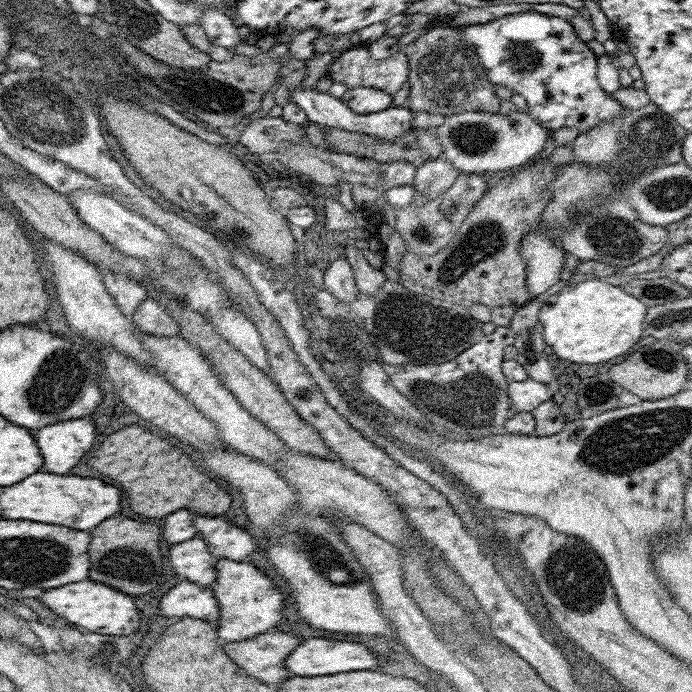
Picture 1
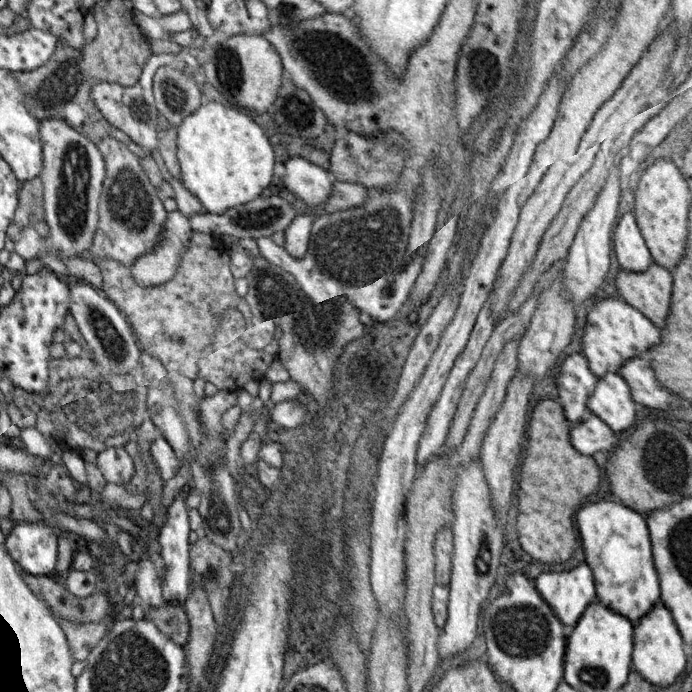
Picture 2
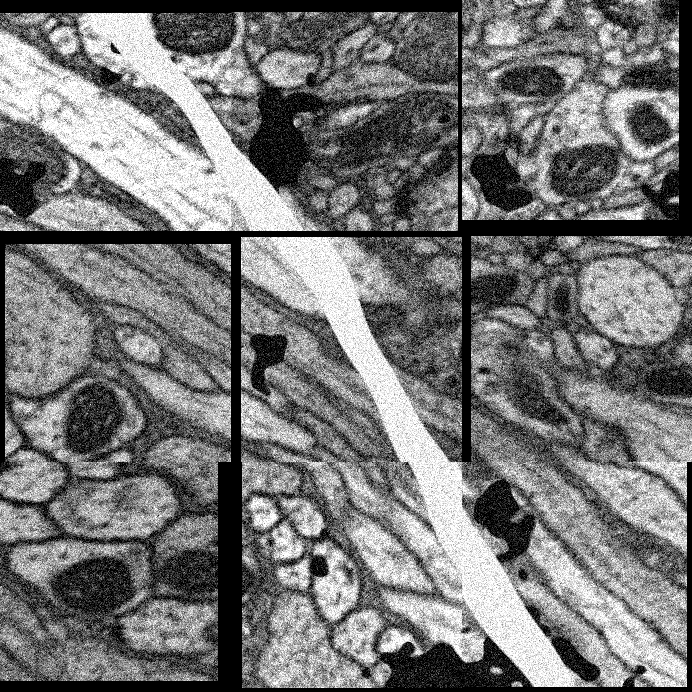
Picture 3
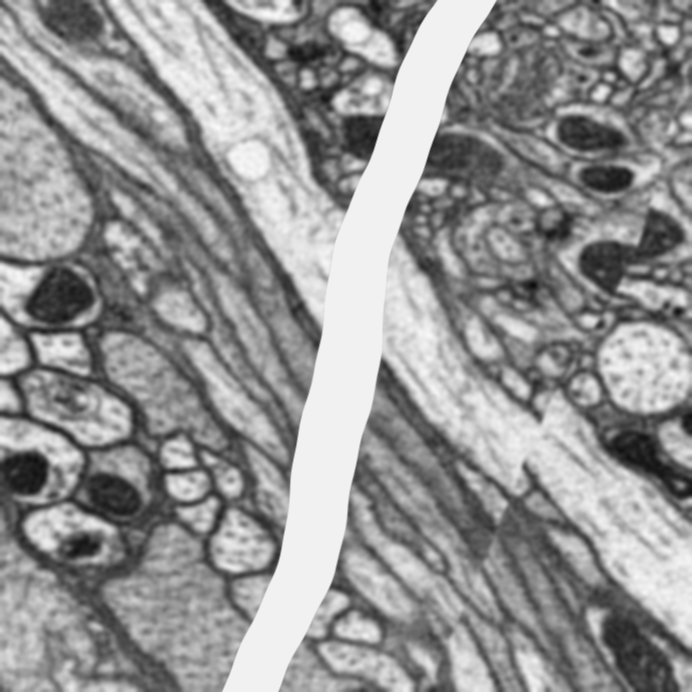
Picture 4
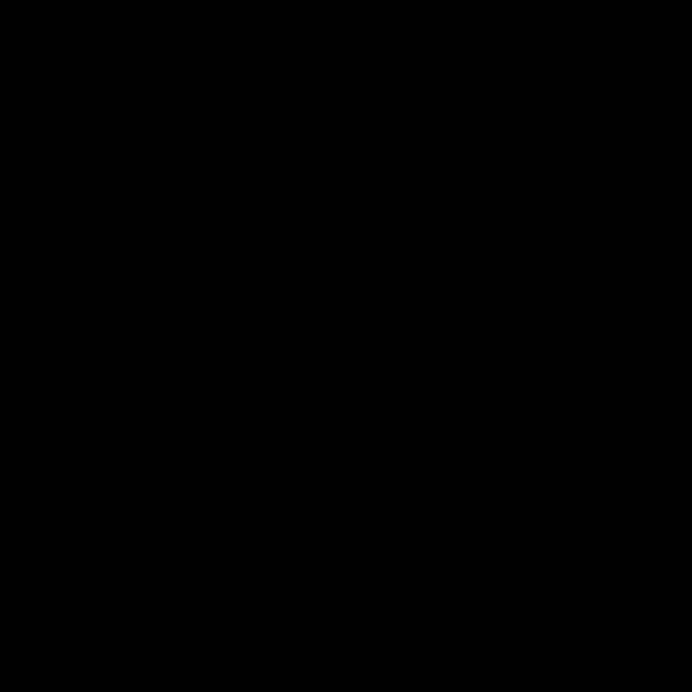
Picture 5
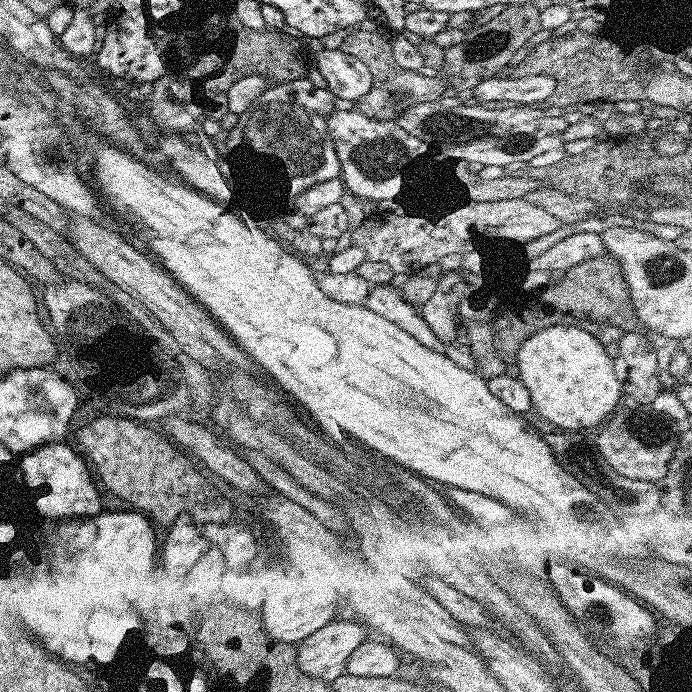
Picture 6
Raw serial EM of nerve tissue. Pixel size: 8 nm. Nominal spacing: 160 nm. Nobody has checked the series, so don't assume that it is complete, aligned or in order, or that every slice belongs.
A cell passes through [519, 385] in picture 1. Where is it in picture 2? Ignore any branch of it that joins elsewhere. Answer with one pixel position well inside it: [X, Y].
[303, 177]

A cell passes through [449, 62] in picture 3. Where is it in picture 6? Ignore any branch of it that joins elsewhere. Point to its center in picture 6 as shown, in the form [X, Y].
[396, 88]

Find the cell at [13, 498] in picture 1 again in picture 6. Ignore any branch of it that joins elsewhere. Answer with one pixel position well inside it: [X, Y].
[105, 560]

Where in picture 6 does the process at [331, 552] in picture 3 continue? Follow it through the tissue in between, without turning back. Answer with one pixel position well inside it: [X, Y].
[297, 606]

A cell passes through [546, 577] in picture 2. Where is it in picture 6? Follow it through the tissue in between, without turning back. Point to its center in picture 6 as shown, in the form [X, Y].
[55, 480]

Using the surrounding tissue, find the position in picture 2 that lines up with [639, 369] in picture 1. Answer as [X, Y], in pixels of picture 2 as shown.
[251, 98]

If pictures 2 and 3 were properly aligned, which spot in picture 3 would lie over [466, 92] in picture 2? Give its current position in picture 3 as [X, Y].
[616, 510]

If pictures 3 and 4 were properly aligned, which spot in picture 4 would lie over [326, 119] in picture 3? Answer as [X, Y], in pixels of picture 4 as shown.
[354, 94]

